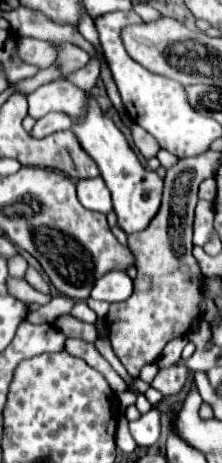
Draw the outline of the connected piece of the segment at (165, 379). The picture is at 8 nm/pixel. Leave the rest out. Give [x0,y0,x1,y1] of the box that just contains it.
[149,365,187,395]

